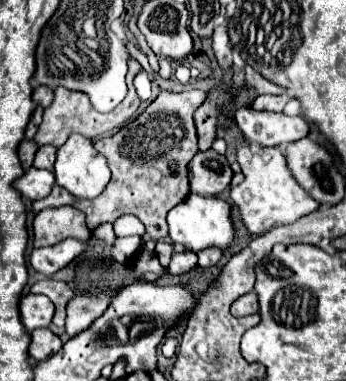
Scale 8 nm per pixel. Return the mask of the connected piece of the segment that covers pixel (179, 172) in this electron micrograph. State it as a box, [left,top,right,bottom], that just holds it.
[32,89,206,239]

